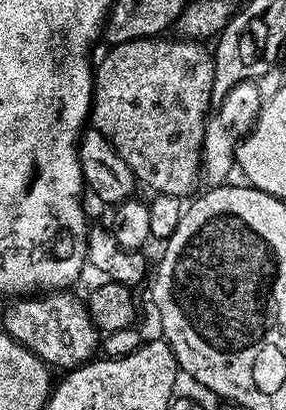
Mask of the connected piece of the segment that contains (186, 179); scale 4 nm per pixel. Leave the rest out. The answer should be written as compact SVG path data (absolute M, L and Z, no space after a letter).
M137 38L115 42L109 47L110 51L94 70L94 100L89 121L93 129L110 139L142 186L151 186L154 194L182 198L199 189L197 186L203 173L202 144L212 110L210 102L214 98L214 56L207 47L206 50L202 47L205 45L201 41L171 38Z

